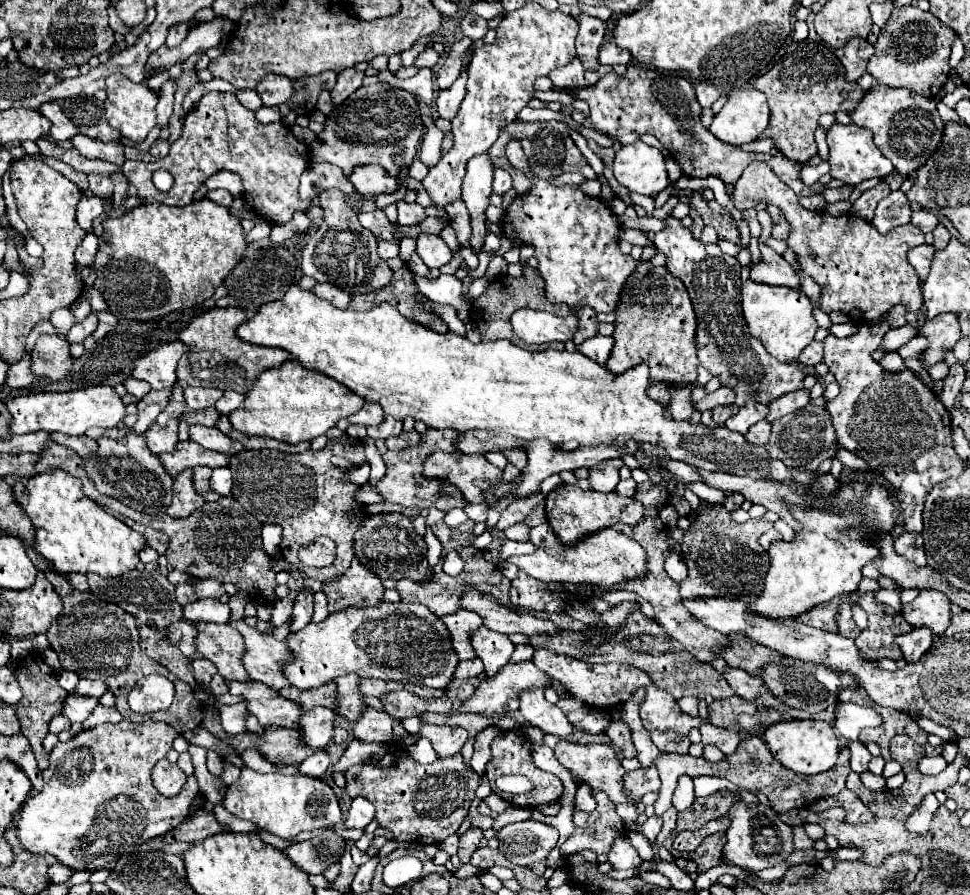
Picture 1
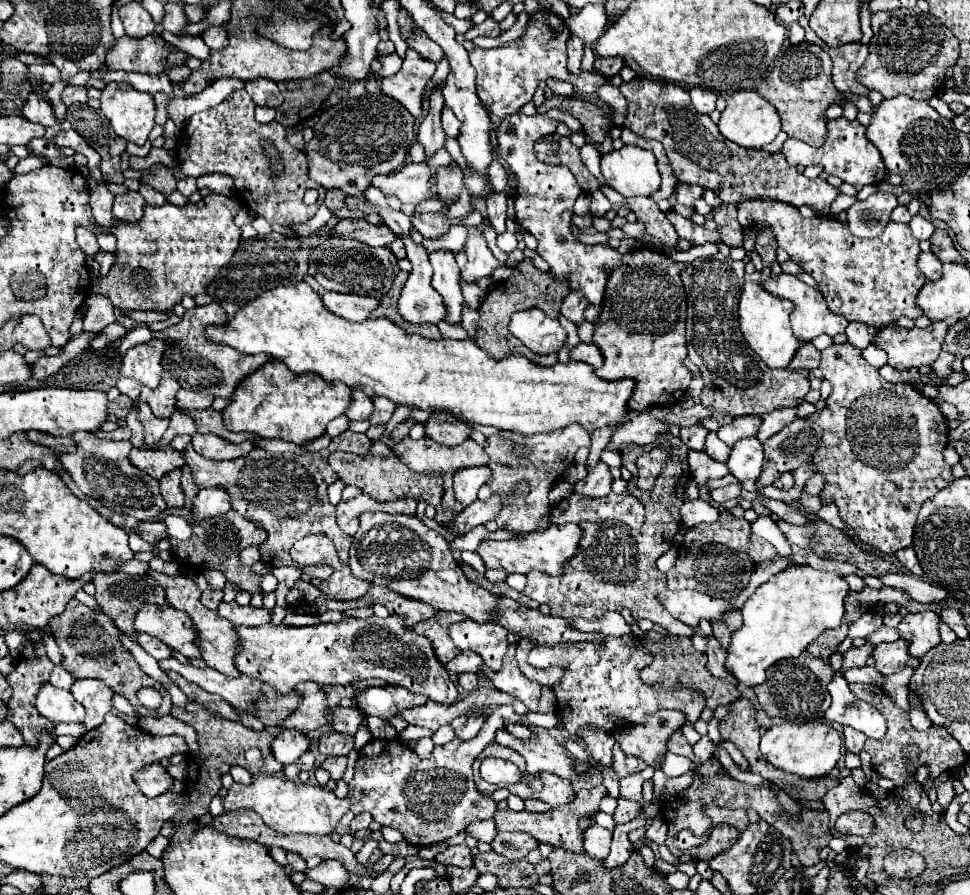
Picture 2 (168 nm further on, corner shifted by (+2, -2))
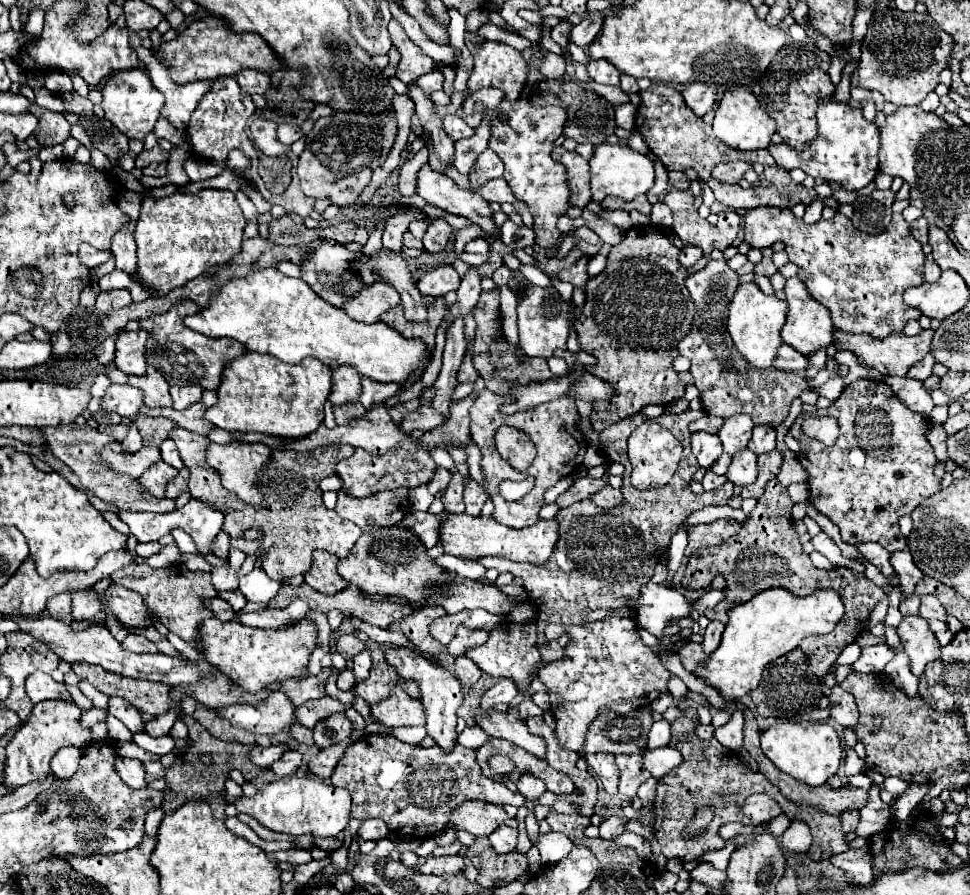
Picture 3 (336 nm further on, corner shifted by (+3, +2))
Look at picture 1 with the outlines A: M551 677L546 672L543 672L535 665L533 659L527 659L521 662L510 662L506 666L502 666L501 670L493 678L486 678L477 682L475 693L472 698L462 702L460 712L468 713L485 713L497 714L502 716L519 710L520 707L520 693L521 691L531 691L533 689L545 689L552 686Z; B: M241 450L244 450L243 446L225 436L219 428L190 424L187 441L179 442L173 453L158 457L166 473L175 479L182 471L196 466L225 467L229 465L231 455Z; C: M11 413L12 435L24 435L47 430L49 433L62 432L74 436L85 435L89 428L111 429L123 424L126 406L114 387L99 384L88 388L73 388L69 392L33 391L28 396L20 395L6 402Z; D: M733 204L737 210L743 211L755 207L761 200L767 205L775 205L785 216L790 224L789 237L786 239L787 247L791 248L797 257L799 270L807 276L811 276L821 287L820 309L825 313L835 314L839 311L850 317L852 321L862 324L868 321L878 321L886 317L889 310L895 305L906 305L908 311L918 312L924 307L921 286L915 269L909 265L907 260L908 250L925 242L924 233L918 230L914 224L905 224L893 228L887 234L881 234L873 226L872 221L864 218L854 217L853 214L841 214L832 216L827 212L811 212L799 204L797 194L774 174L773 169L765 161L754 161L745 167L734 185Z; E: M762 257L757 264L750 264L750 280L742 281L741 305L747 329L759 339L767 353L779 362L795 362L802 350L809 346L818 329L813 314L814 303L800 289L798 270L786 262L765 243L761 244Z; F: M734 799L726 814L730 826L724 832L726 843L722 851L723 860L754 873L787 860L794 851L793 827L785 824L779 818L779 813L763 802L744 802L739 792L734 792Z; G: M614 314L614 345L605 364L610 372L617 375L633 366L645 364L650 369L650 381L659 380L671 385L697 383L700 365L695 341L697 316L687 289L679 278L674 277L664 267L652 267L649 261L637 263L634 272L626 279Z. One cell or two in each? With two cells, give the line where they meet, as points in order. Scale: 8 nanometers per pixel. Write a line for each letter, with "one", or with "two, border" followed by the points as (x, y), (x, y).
A: one
B: two, border (187, 439), (195, 441), (207, 449), (213, 449), (230, 455)
C: one
D: one
E: two, border (750, 280), (775, 285), (799, 289)
F: one
G: one

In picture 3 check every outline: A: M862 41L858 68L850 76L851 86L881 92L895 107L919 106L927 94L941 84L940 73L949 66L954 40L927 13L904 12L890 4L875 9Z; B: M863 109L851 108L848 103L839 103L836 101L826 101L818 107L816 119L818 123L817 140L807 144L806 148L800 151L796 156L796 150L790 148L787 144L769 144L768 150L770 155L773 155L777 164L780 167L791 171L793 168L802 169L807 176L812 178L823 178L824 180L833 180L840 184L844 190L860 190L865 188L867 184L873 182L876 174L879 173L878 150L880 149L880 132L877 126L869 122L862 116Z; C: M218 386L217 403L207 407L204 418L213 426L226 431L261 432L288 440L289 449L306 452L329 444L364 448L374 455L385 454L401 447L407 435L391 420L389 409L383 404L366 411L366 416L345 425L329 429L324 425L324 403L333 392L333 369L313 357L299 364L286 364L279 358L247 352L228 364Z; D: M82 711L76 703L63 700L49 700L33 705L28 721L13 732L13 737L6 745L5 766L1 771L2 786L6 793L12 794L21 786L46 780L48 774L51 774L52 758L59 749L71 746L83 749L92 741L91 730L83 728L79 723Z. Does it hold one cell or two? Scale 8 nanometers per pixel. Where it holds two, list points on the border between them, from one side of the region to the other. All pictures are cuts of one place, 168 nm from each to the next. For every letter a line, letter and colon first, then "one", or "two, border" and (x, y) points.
A: one
B: one
C: two, border (323, 423), (301, 438), (288, 440)
D: one

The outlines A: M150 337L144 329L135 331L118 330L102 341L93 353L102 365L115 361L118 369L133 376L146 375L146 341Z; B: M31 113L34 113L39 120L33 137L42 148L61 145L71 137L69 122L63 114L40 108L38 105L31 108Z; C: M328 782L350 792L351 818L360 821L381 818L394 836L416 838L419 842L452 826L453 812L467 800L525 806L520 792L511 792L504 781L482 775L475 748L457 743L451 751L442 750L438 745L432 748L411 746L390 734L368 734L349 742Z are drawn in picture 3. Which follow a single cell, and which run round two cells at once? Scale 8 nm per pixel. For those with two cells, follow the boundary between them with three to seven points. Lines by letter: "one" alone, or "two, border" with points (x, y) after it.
A: two, border (122, 330), (114, 345), (115, 360)
B: one
C: one

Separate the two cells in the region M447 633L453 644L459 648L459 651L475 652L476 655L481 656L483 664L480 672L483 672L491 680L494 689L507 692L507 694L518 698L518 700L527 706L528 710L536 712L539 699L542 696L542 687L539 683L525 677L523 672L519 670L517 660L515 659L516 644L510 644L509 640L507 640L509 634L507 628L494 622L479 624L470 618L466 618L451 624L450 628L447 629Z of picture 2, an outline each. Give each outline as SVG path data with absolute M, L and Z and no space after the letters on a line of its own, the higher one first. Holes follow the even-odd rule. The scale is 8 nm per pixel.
M466 618L451 624L447 633L459 651L475 652L491 671L500 670L510 644L507 628L494 622L479 624Z
M509 644L506 655L503 656L502 666L498 671L491 671L485 663L482 664L480 672L491 680L494 689L501 692L507 692L511 696L518 698L528 710L536 712L539 699L542 696L542 687L539 683L530 680L519 670L517 660L515 659L516 644Z

